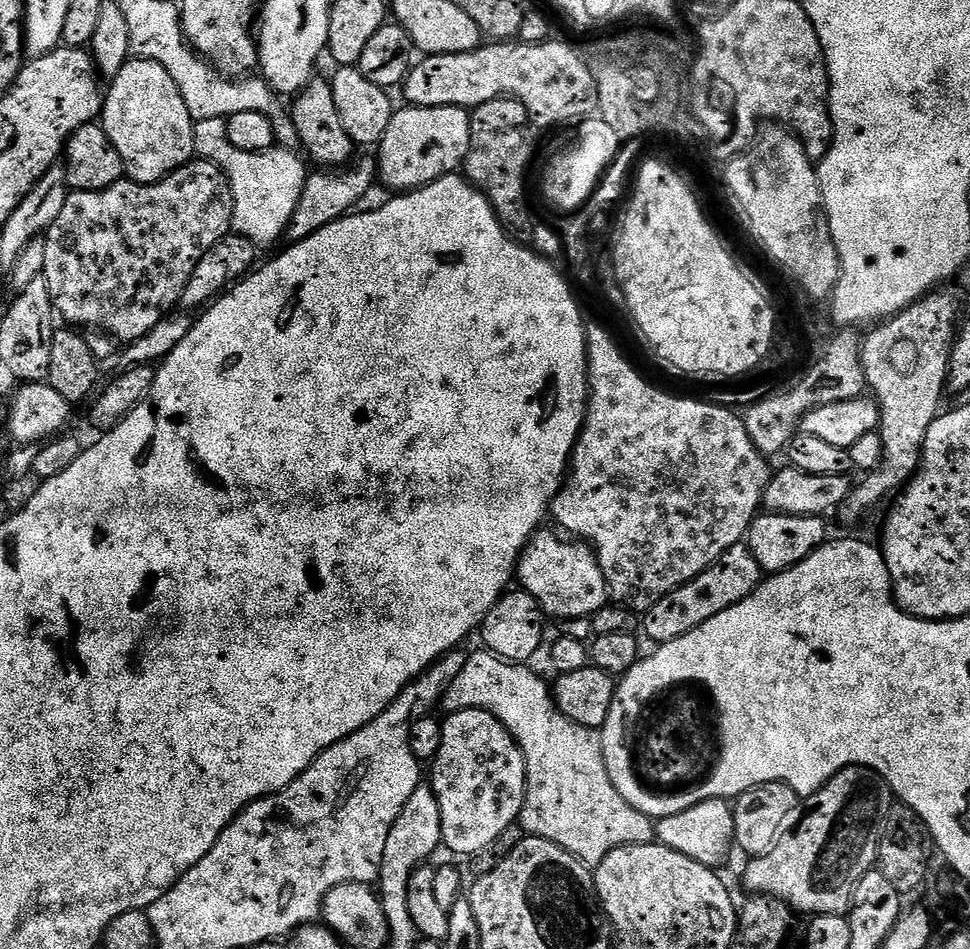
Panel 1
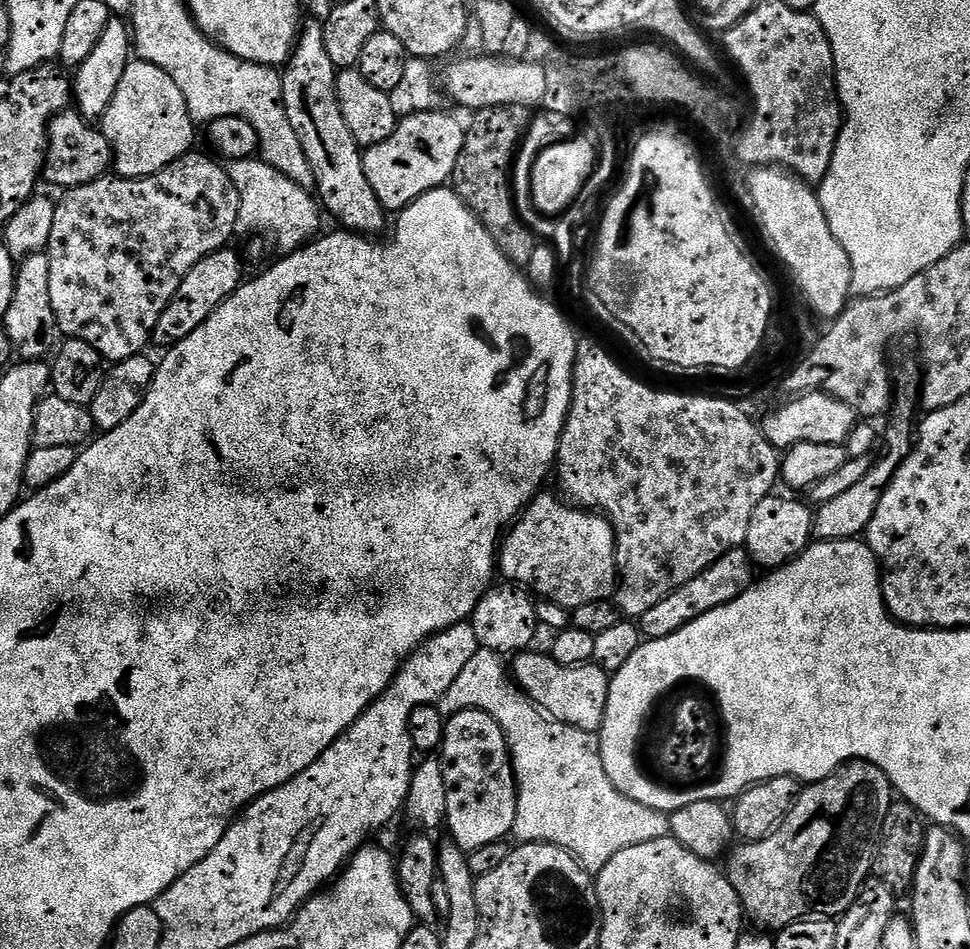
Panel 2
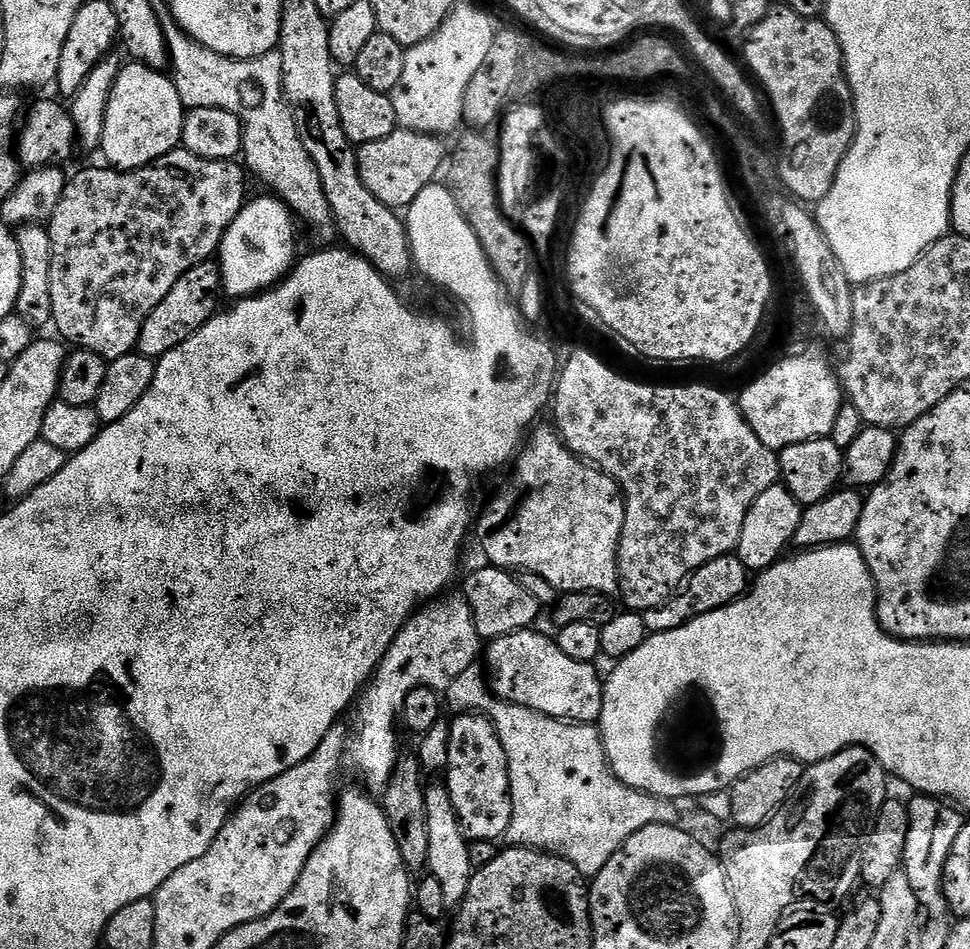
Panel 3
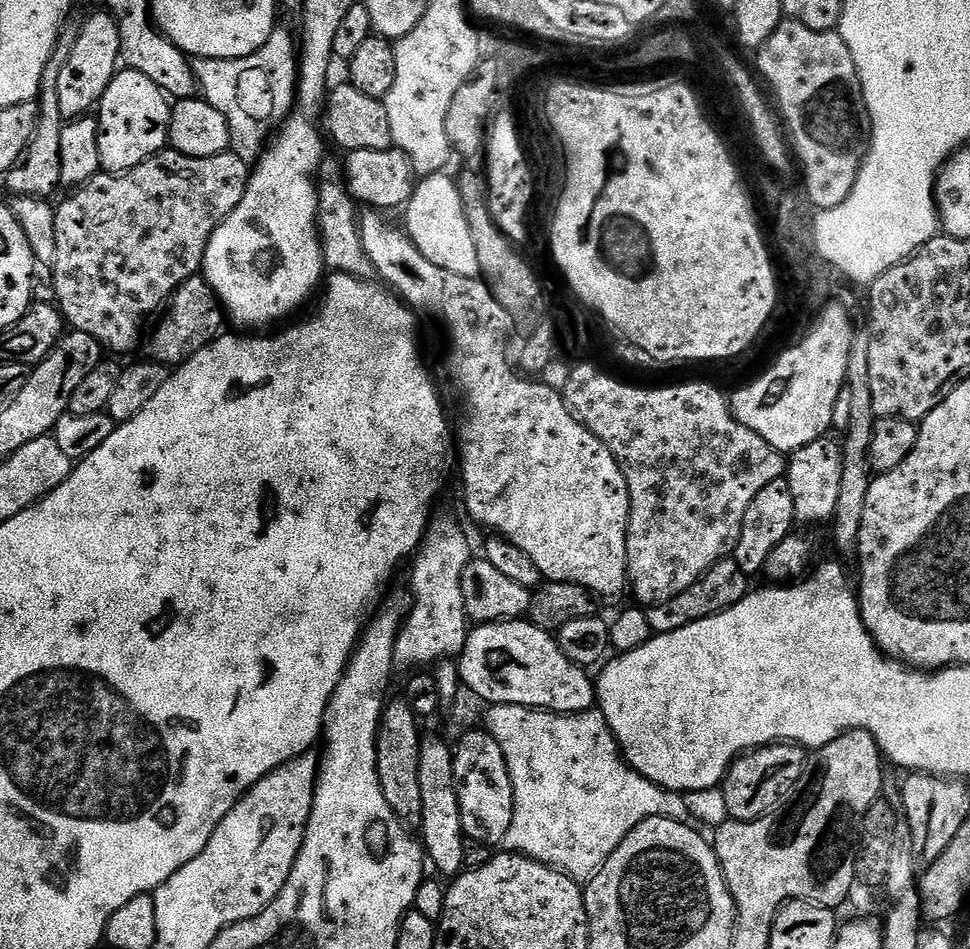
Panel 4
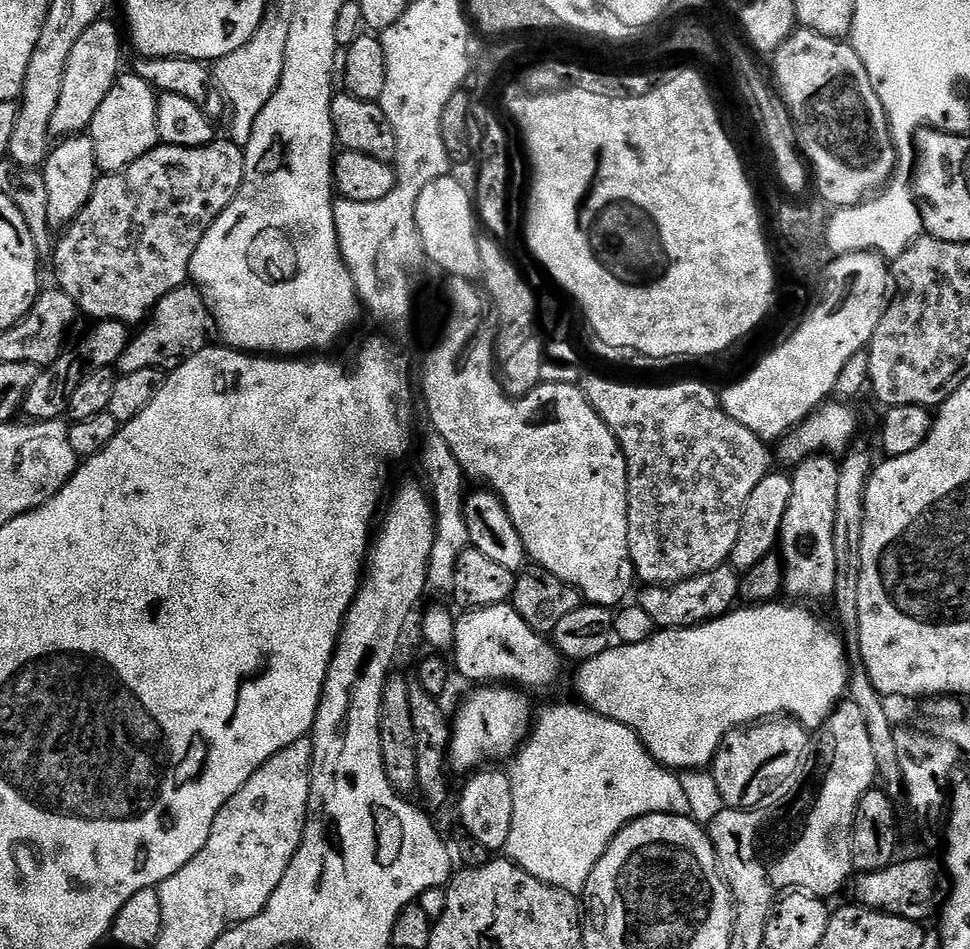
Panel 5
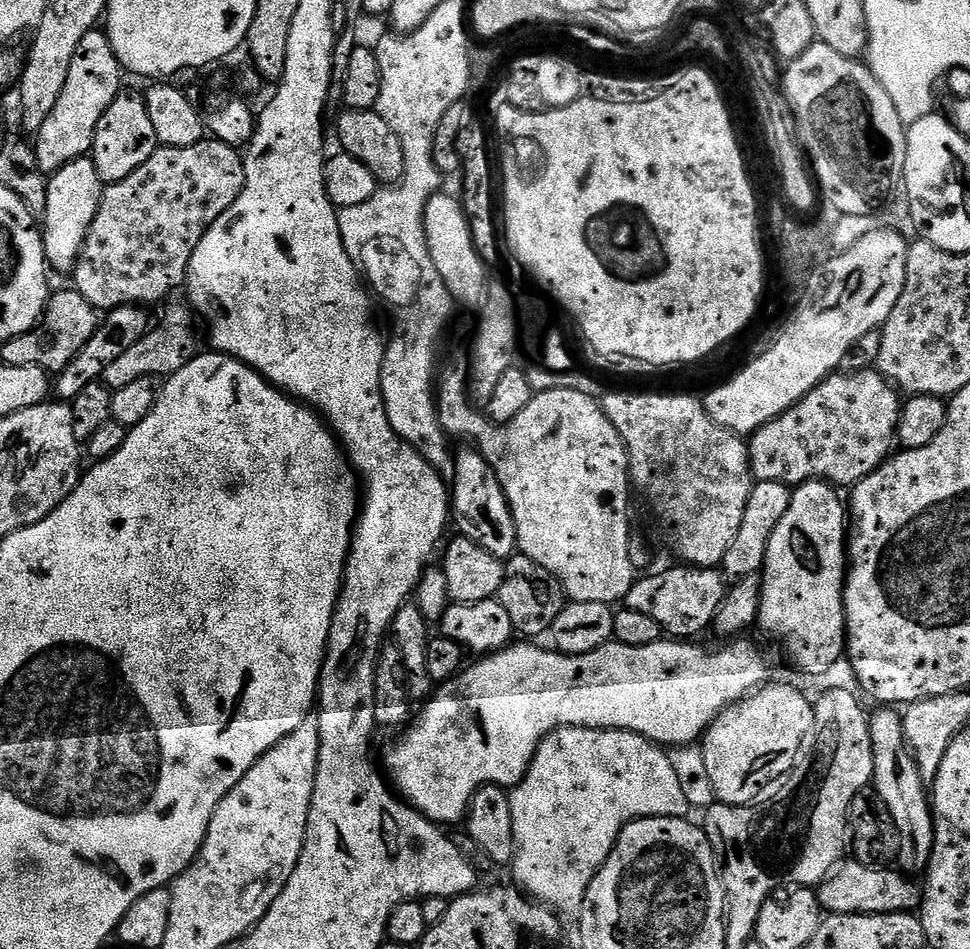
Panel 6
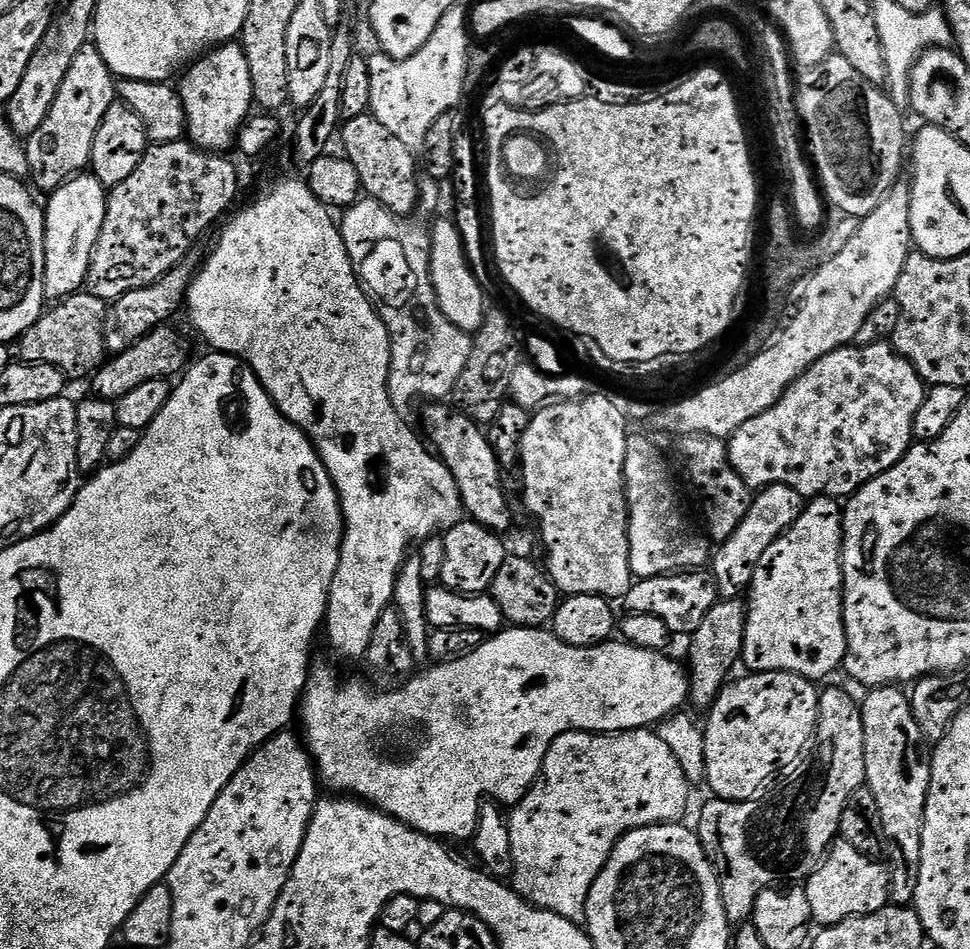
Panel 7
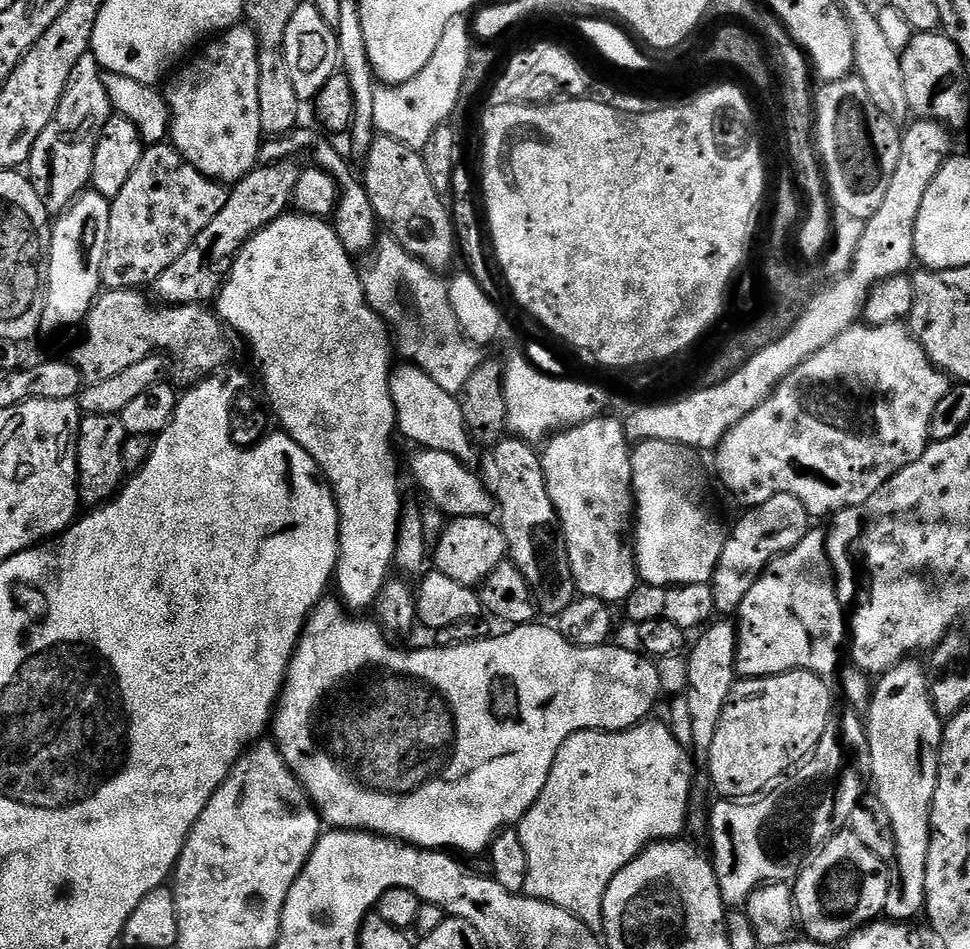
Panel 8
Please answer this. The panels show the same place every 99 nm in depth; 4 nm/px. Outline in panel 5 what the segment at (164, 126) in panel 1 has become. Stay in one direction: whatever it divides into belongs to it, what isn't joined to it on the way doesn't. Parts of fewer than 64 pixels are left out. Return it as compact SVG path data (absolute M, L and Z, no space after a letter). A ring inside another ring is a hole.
M135 74L120 75L114 82L110 94L106 94L102 106L98 106L98 114L94 114L90 135L94 142L96 167L101 173L121 172L123 168L129 168L138 158L142 158L150 149L161 143L158 134L158 93L156 89L150 87L146 81Z

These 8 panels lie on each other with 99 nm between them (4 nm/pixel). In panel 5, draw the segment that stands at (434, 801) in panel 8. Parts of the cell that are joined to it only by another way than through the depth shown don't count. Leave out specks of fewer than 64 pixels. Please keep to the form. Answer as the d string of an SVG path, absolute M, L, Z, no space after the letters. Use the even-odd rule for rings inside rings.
M773 602L770 604L757 604L755 606L740 606L735 610L728 613L727 616L719 616L717 620L709 620L706 624L700 624L696 628L665 628L663 630L658 630L654 633L649 640L646 642L638 642L637 644L620 644L619 646L611 646L605 649L604 652L598 654L597 657L593 657L590 660L585 660L576 669L576 692L581 696L579 699L583 701L587 707L591 708L592 711L602 714L606 718L610 718L614 722L622 722L622 726L630 726L638 734L638 738L646 746L646 750L656 759L656 761L665 768L670 768L673 770L704 770L711 765L714 757L716 757L716 751L722 746L722 742L726 737L728 737L731 732L737 730L743 730L751 725L759 724L769 718L791 718L797 720L804 728L809 730L818 730L831 718L832 713L836 710L836 705L841 703L845 699L846 693L850 688L850 665L848 662L848 655L844 652L844 642L841 639L841 633L837 631L835 627L827 628L814 613L811 612L811 607L808 606L793 606L791 603L780 604L781 602ZM480 686L475 690L477 692L470 693L461 702L451 721L452 744L448 748L448 763L453 773L471 774L481 766L500 762L496 760L507 761L515 757L530 731L533 712L523 691L512 686Z

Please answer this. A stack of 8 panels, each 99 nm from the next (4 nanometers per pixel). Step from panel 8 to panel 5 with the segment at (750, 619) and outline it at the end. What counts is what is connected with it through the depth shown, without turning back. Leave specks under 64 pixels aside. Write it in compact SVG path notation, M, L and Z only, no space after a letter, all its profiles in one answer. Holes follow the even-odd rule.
M821 454L806 458L791 473L790 502L786 506L786 518L782 518L778 552L784 561L784 592L792 595L793 601L827 601L835 590L834 518L839 472L839 463Z

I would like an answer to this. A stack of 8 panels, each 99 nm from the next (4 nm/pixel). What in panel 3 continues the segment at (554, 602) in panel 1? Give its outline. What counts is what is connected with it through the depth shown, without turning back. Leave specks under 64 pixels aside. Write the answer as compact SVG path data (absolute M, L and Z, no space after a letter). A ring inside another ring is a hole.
M555 427L539 428L517 455L508 485L475 521L474 536L476 532L485 561L493 568L538 574L560 594L601 592L615 597L621 581L616 555L624 525L624 493L603 468L575 456Z

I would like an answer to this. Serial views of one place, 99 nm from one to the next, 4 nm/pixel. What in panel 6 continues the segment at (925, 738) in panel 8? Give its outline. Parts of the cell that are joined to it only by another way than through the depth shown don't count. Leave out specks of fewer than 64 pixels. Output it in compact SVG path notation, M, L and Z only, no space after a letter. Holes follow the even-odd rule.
M880 706L870 716L870 738L872 739L872 753L874 754L874 770L872 771L872 784L876 793L882 798L886 810L896 827L896 833L900 839L898 845L898 868L904 874L923 873L928 867L928 859L932 857L932 805L930 792L926 782L918 774L918 766L912 757L912 751L908 749L904 722L901 713L892 706Z

